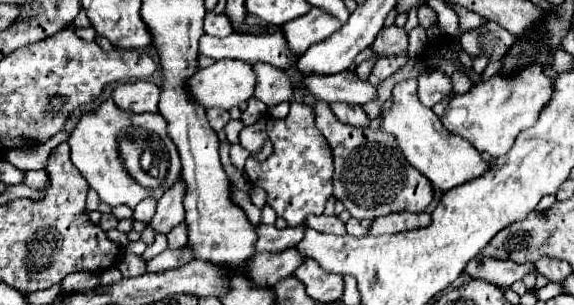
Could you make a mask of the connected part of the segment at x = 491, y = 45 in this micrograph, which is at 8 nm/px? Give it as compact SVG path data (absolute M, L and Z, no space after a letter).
M486 21L484 25L460 35L460 49L472 59L478 55L486 55L490 61L498 61L506 55L508 47L512 47L514 41L514 35L504 27L494 21Z

